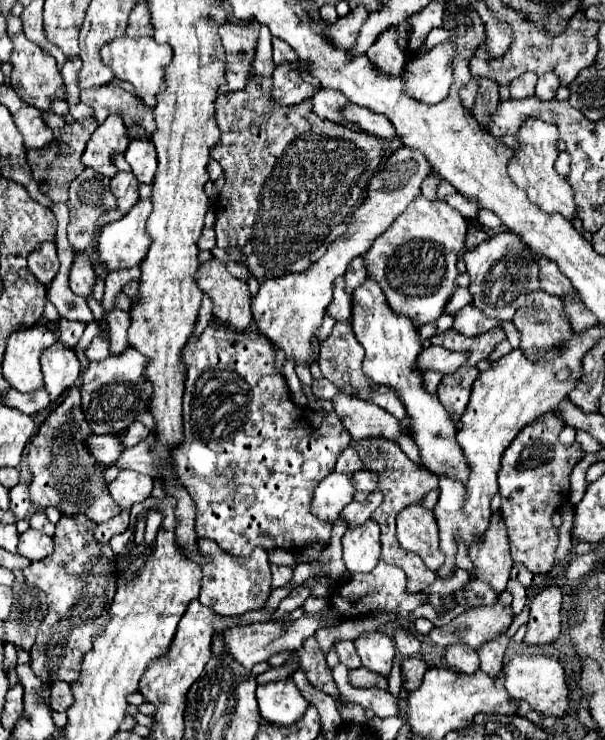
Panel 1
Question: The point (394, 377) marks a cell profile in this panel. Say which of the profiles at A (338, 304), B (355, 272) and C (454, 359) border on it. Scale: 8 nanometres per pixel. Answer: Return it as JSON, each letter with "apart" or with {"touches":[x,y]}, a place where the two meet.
{"A":{"touches":[351,309]},"B":{"touches":[357,287]},"C":{"touches":[417,359]}}

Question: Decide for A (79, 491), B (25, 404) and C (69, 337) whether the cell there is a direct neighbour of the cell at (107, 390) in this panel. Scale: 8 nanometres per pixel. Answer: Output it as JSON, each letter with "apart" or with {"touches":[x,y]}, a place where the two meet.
{"A":{"touches":[83,411]},"B":"apart","C":"apart"}

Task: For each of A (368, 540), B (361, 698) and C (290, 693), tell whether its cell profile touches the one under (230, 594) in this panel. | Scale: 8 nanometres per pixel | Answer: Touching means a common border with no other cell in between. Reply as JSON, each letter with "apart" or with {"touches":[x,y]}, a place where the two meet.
{"A":"apart","B":"apart","C":"apart"}

